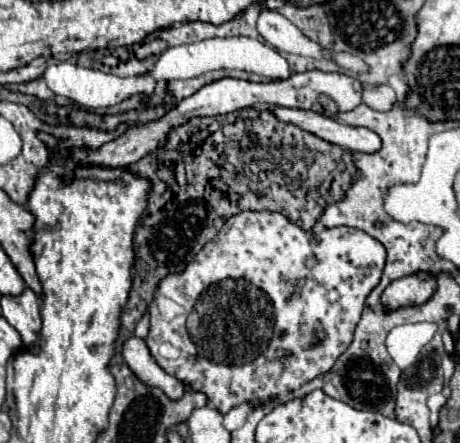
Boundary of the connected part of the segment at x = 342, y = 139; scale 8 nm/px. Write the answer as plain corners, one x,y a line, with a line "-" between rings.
274,108
274,114
282,122
292,122
302,130
312,132
318,138
330,144
348,148
352,152
374,154
382,148
380,136
374,134
372,130
342,124
326,114
316,114
316,112
306,112
306,110
288,110
288,108

